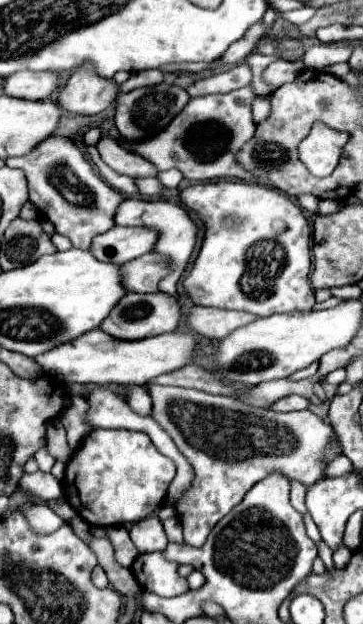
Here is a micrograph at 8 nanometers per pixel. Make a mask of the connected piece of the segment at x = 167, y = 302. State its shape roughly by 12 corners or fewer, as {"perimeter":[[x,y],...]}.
{"perimeter":[[128,293],[100,329],[122,341],[174,331],[180,303]]}

